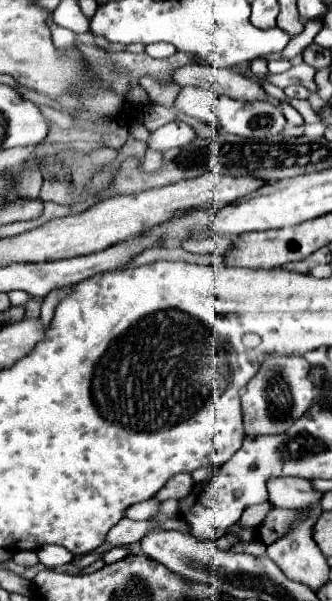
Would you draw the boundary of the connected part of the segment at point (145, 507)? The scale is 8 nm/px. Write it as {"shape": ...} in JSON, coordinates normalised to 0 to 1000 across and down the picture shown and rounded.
{"shape":[[[452,829],[452,832],[434,832],[434,835],[416,835],[404,842],[392,842],[380,849],[380,862],[398,862],[398,865],[452,865],[458,859],[470,859],[482,849],[482,835],[470,835],[470,829]]]}

